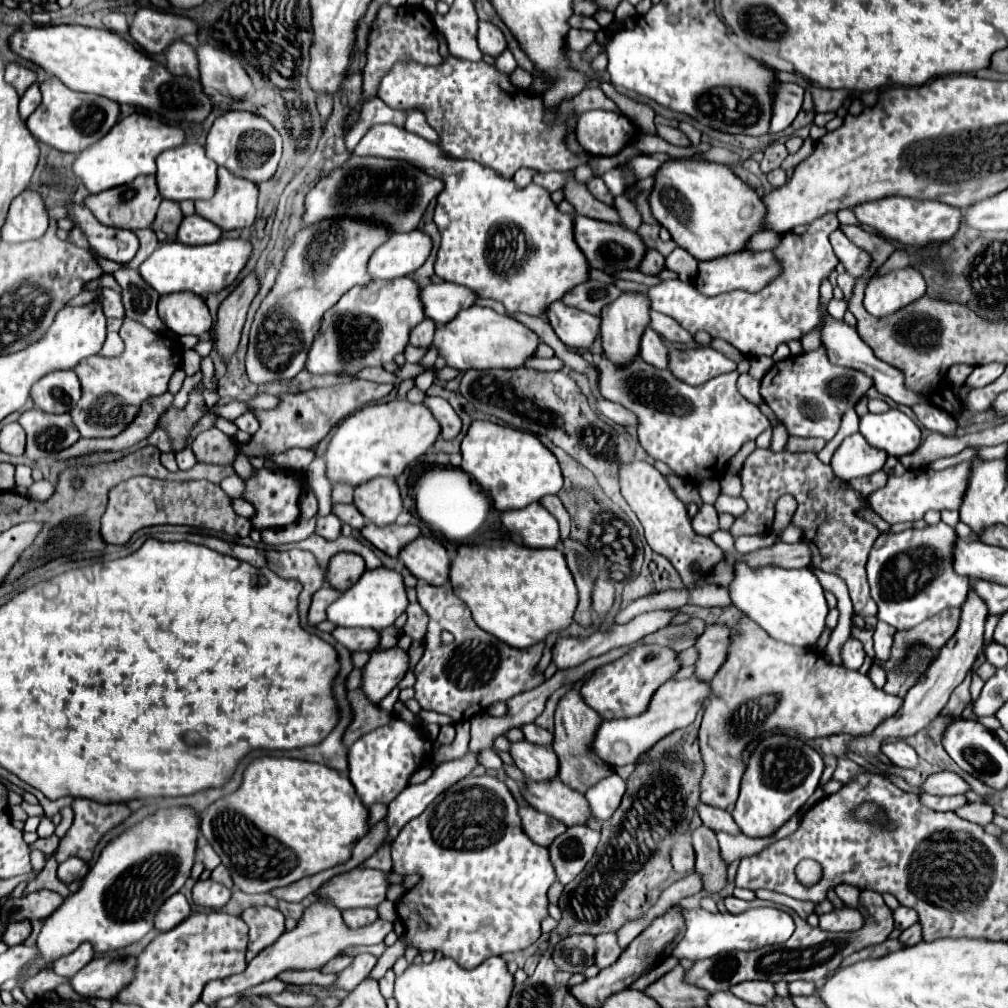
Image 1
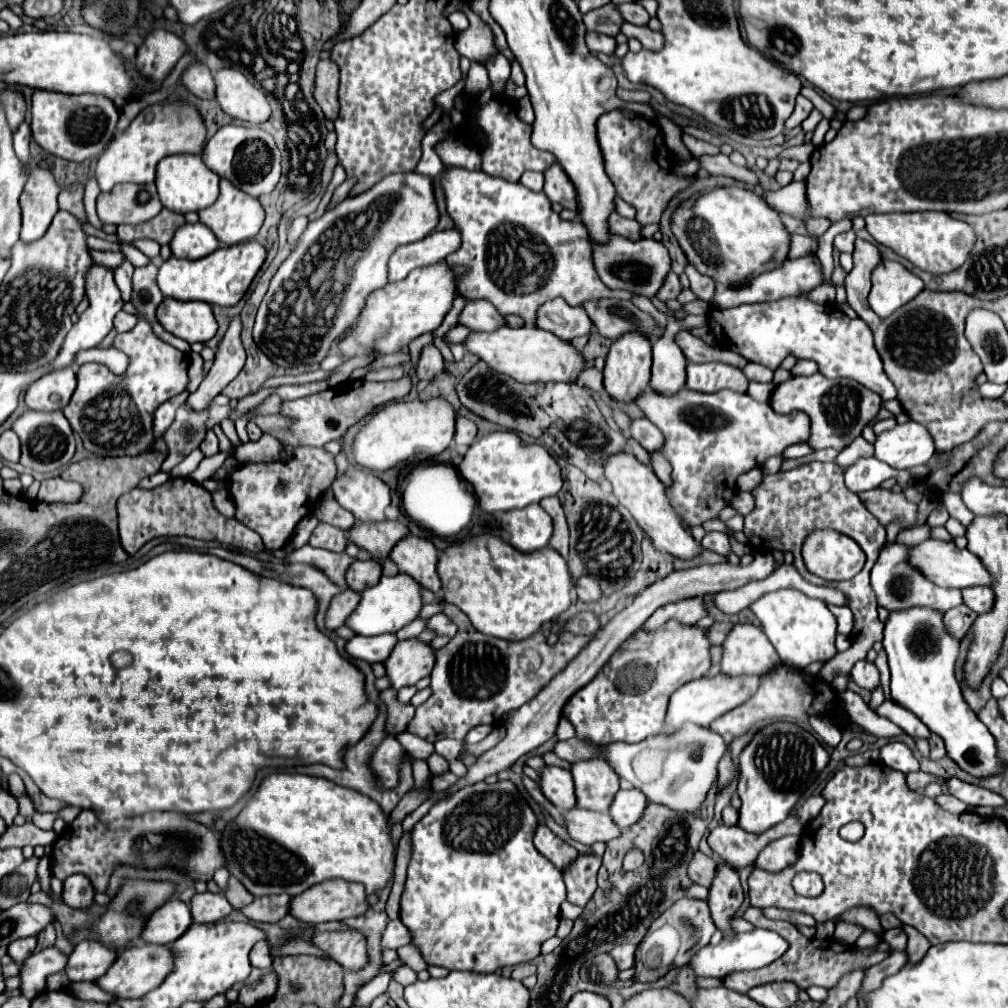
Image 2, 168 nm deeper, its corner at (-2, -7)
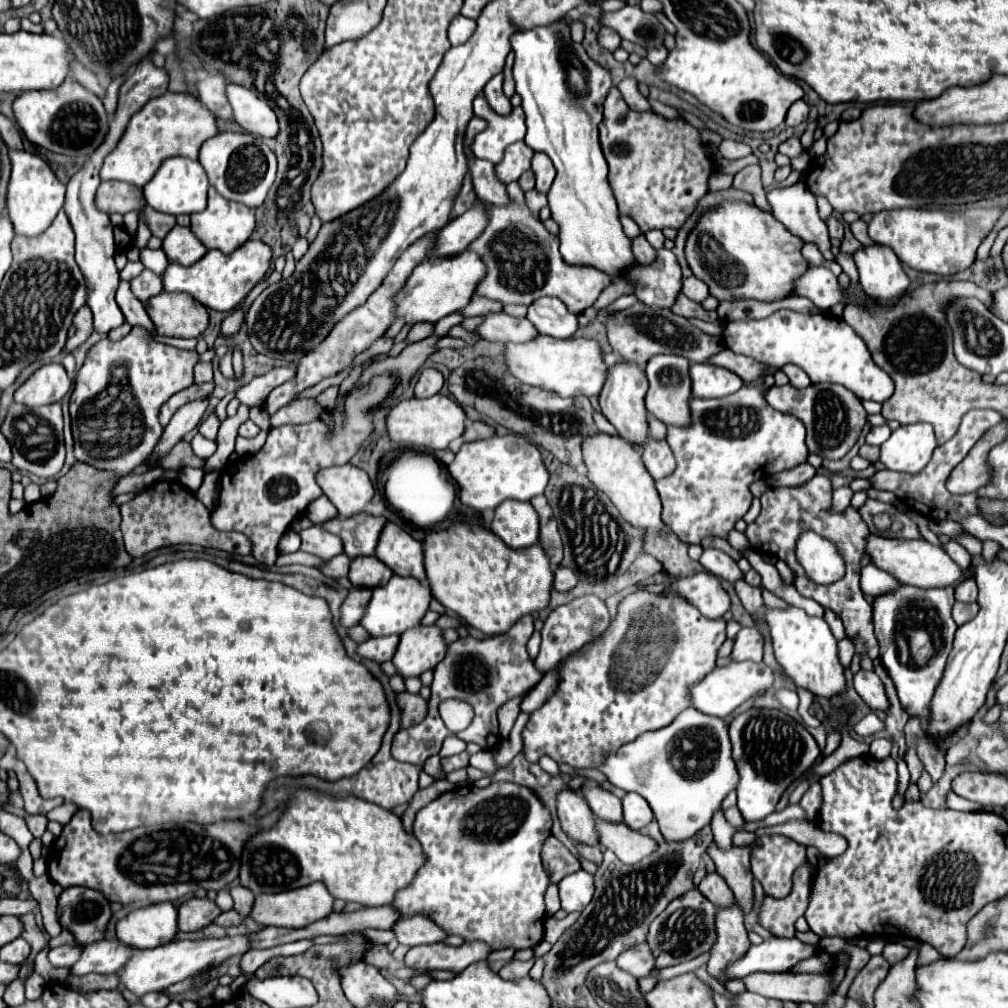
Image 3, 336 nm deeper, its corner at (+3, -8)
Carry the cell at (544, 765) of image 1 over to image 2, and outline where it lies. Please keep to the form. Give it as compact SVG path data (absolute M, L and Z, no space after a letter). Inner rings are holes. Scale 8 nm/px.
M544 766L540 770L540 790L562 812L574 808L576 796L574 796L570 770L558 766Z

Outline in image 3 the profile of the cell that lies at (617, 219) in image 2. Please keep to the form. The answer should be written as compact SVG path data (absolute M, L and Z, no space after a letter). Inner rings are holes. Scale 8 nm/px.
M639 235L639 237L633 239L633 255L637 257L639 263L653 263L657 251L649 245L645 235Z

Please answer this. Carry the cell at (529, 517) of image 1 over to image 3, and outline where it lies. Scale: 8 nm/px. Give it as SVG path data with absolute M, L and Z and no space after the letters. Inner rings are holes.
M507 499L495 509L491 531L511 549L531 547L539 541L539 517L531 503Z

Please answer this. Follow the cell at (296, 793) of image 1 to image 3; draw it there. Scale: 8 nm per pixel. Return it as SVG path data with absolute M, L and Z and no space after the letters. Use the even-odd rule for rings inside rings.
M303 789L297 791L297 795L287 803L287 811L275 827L261 831L247 841L241 857L239 879L243 887L253 891L253 895L299 889L309 883L321 881L335 899L341 899L345 903L353 901L363 907L377 907L391 905L395 893L403 887L409 887L411 879L415 879L415 871L419 871L425 861L427 857L423 855L419 841L405 831L401 817L397 817L393 811L387 811L359 797L335 799Z

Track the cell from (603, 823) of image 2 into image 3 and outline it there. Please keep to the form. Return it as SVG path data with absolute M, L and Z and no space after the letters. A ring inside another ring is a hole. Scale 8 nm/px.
M597 819L599 843L605 849L611 849L623 863L639 863L643 857L655 851L655 841L641 831L627 827L625 823L609 823Z

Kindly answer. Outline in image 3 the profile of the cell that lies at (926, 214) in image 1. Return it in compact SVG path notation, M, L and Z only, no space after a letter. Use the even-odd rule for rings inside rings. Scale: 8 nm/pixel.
M971 207L963 213L927 211L927 209L891 209L879 211L869 221L869 237L875 243L891 247L901 263L917 271L955 275L975 261L975 253L985 237L993 231L997 219L1005 209L1001 207Z

